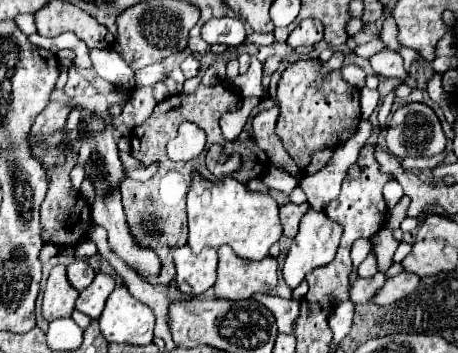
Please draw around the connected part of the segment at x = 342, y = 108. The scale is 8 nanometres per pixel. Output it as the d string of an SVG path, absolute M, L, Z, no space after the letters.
M298 59L290 63L280 75L276 99L280 105L276 135L300 169L308 167L316 151L340 147L354 135L360 123L360 91L348 85L338 69L322 75L320 59Z

